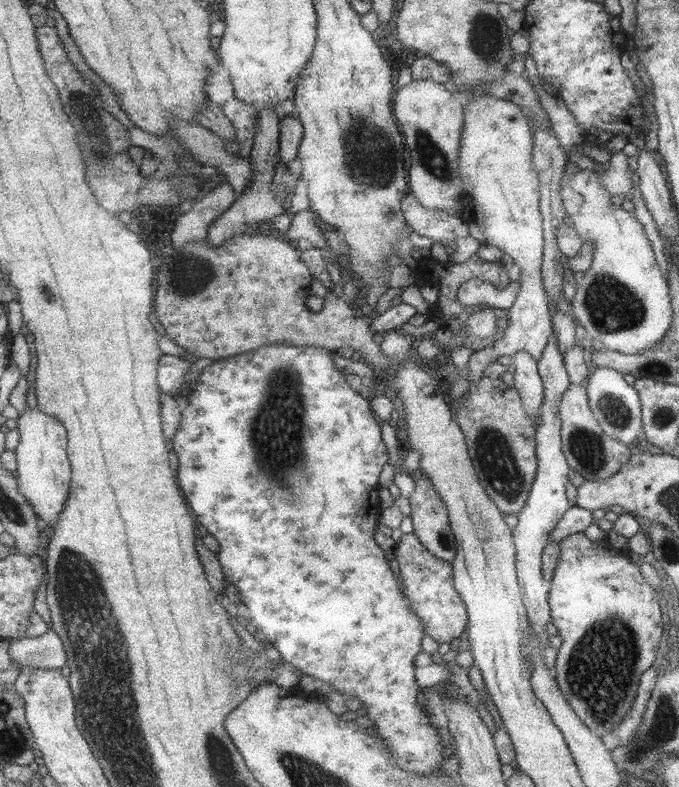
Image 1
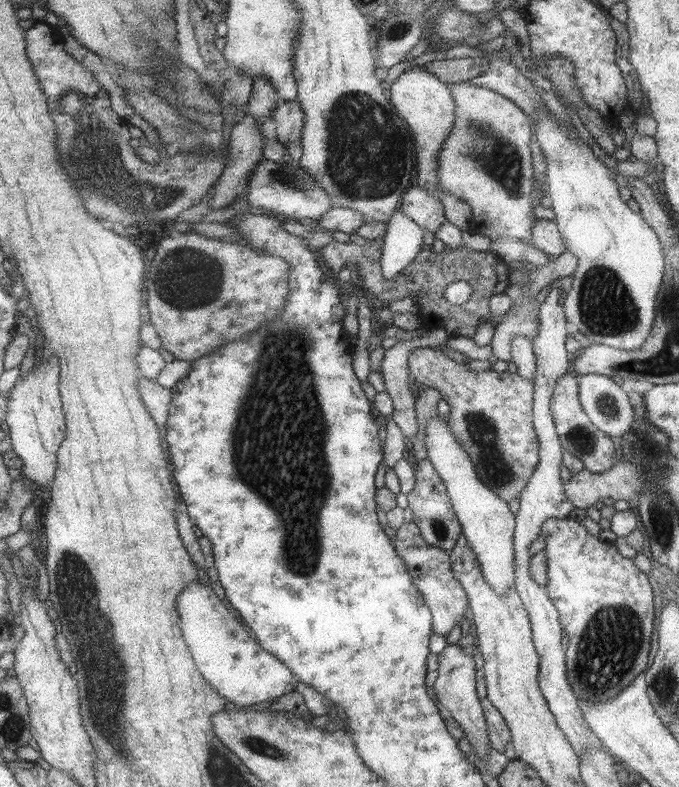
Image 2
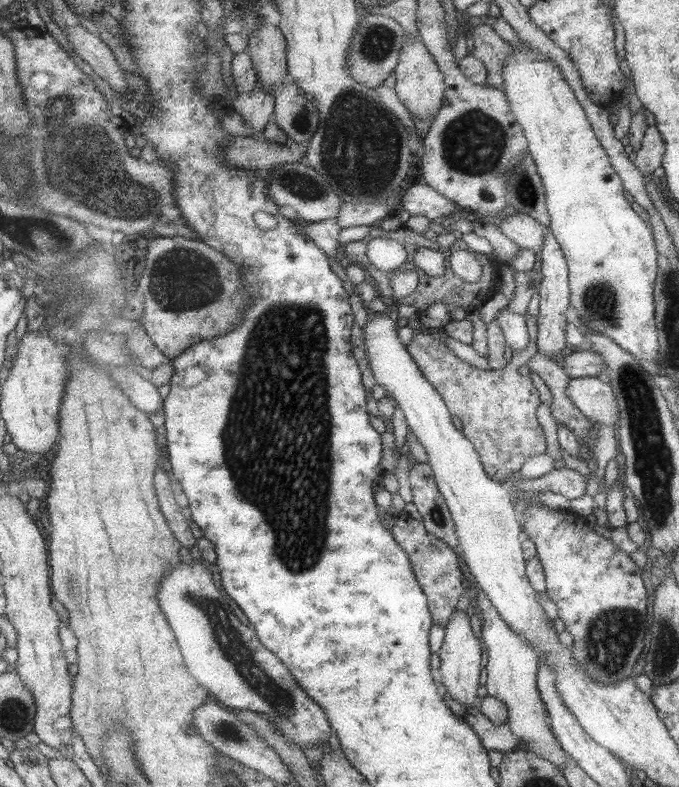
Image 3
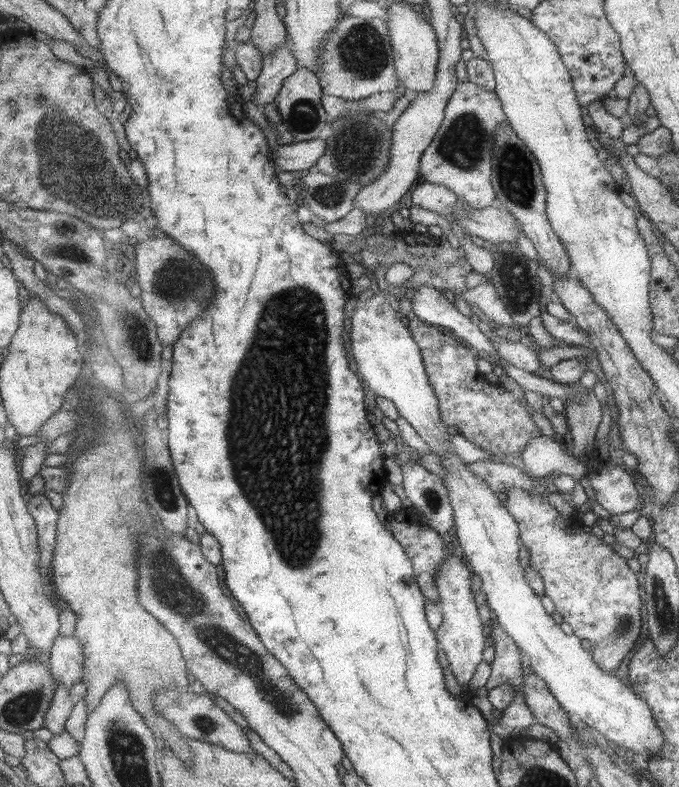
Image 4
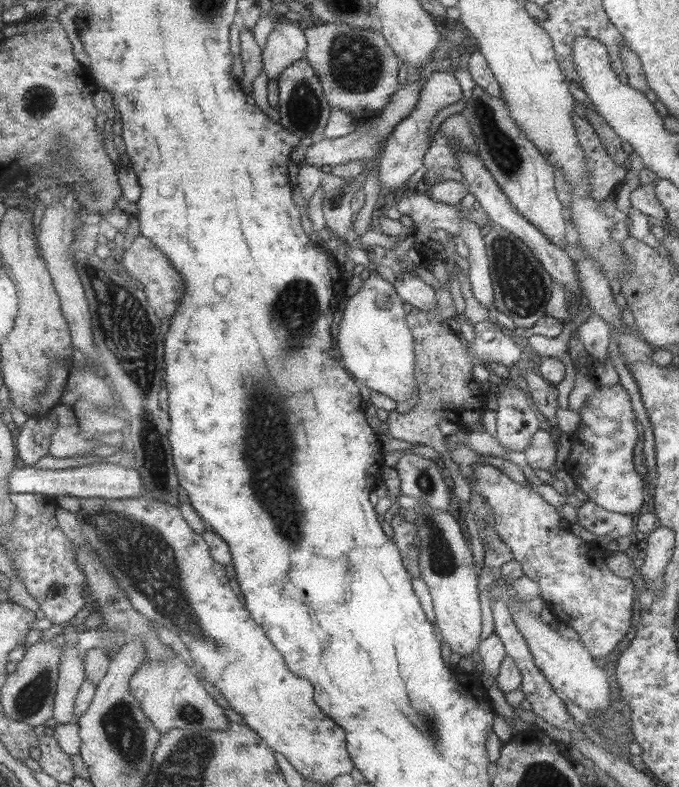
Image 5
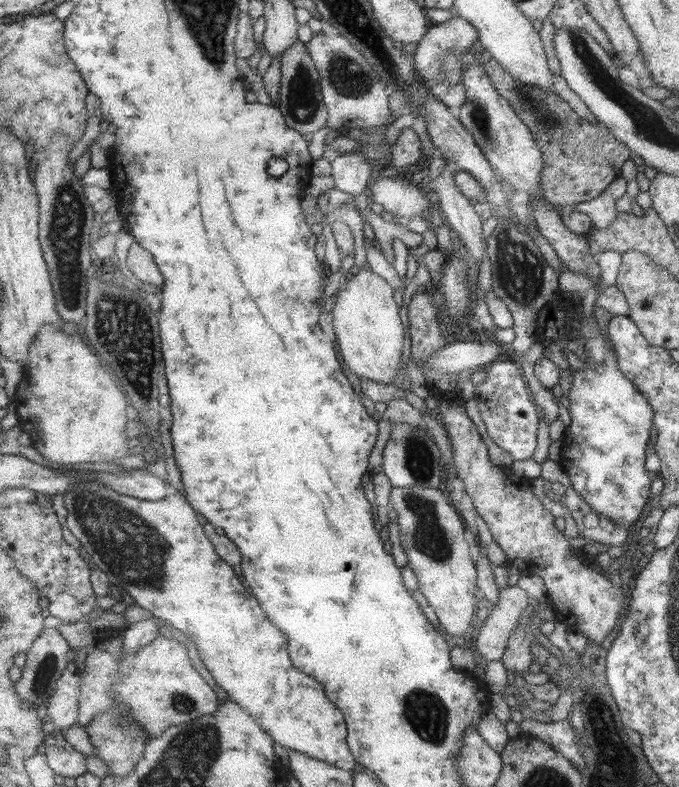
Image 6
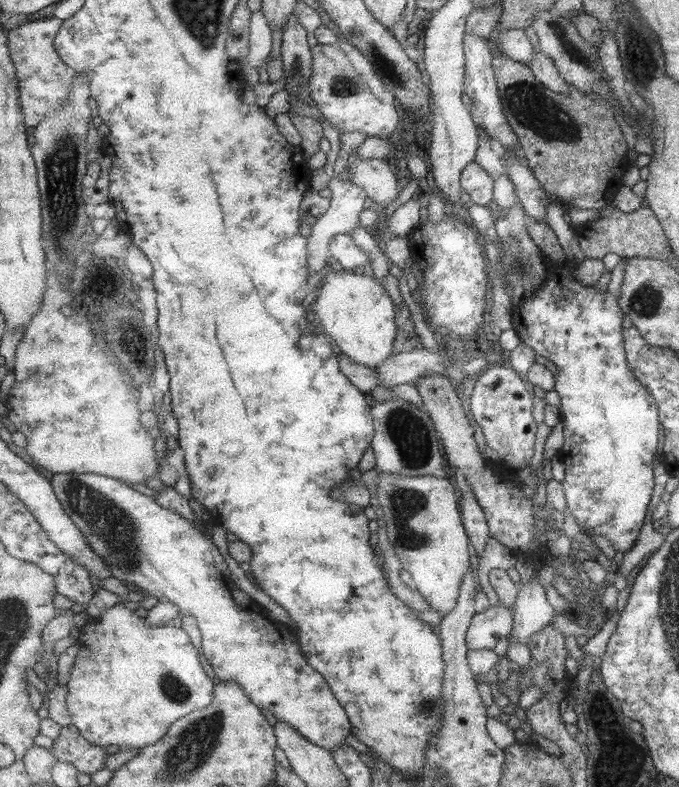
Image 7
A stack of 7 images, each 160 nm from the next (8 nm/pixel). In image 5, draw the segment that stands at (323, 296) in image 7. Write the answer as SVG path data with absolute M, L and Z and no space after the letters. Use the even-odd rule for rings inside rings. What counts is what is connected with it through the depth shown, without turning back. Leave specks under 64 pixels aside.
M371 272L366 281L354 295L347 298L340 311L339 321L335 325L338 355L342 364L355 379L371 390L394 400L405 402L412 397L417 382L413 375L413 363L416 358L412 331L405 324L403 304L395 290Z

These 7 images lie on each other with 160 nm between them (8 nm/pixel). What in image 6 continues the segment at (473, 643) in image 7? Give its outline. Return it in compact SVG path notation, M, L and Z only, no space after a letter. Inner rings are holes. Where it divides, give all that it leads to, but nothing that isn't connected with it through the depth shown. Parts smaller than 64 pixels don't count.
M515 586L500 588L499 601L487 615L477 634L476 650L486 662L500 660L508 637L517 627L519 617L529 609L527 594Z

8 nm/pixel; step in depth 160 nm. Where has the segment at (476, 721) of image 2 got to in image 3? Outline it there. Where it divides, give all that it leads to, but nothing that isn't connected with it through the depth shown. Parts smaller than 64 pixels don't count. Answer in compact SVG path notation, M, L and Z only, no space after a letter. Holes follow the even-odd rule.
M455 608L452 618L449 619L449 623L444 629L443 643L438 650L440 660L438 671L443 692L447 692L449 698L465 709L475 702L476 693L480 688L477 682L479 682L479 670L481 670L481 666L479 666L481 664L481 647L477 638L471 634L469 617Z

